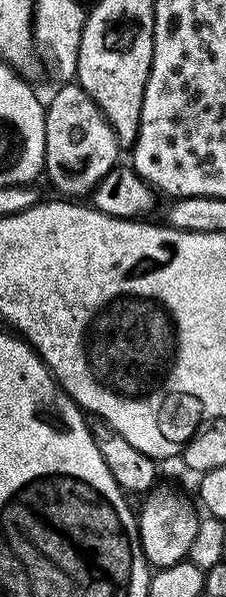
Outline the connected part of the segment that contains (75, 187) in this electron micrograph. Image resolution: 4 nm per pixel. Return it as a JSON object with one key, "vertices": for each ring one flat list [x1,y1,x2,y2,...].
{"vertices":[[66,83,62,85,52,97,50,103,47,102,44,118,46,119,46,155,44,156,44,173,46,177,49,177,52,180,52,185,57,189,57,194,63,195,68,199,84,199,91,194,92,190,95,189,96,184,105,177,106,174,109,173,111,169,115,169,118,164,118,158,116,156,122,152,122,146,119,141,117,141,116,136,114,135,114,131,110,127,110,123,103,115,103,111,101,111,95,101,87,95,86,92,76,83]]}

